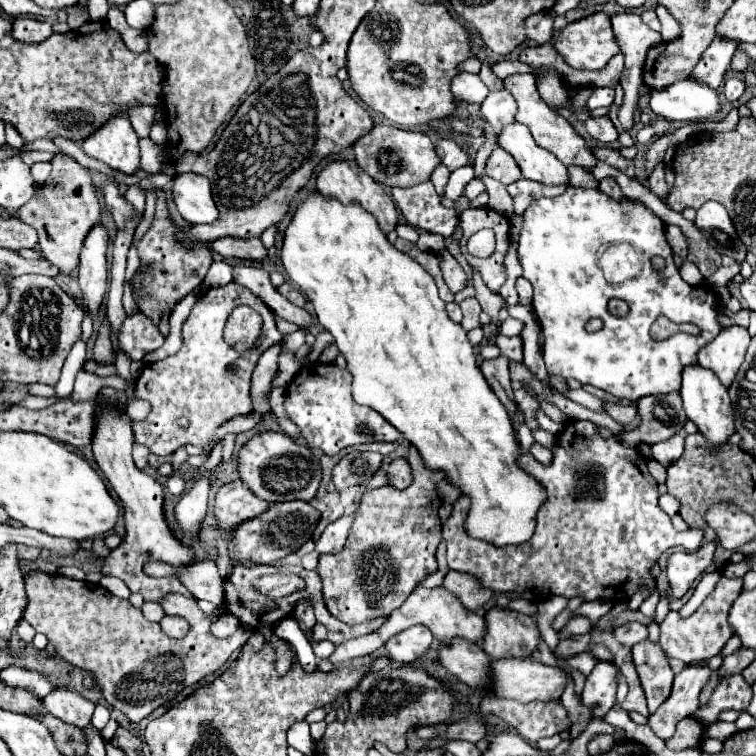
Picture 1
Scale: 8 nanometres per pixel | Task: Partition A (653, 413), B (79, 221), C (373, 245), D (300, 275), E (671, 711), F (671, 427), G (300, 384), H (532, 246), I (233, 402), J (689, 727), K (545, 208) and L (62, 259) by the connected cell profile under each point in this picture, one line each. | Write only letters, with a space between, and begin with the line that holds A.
A F
B L
C D
E
G
H K
I
J

